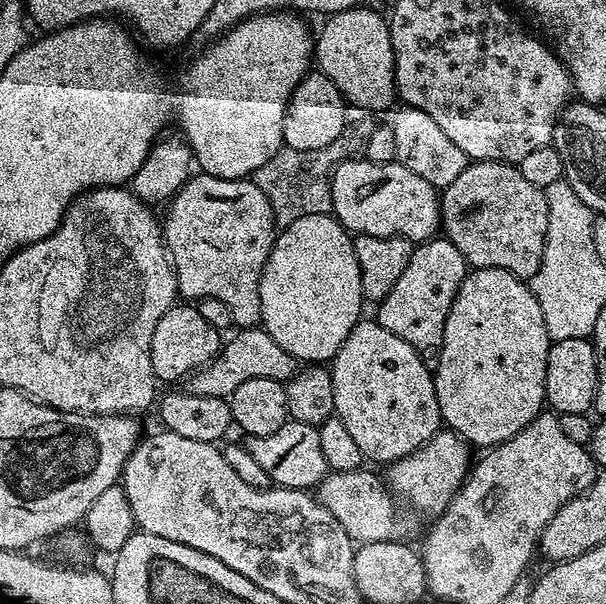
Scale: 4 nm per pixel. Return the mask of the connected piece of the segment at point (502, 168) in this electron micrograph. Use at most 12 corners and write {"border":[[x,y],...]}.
{"border":[[469,161],[440,194],[469,267],[530,280],[548,201],[519,165]]}

